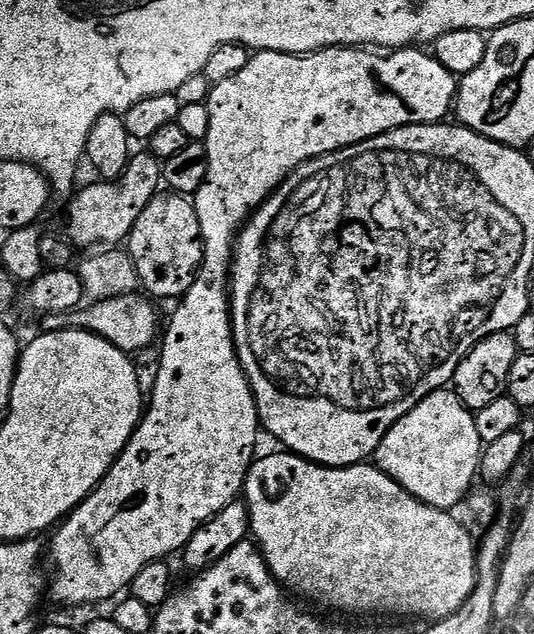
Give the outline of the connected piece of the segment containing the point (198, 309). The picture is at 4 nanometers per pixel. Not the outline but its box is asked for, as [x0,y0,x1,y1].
[46,46,458,606]

